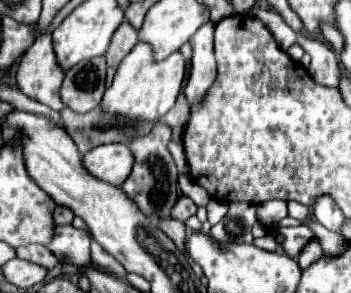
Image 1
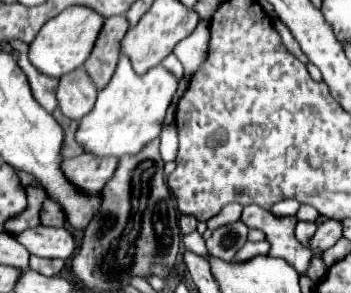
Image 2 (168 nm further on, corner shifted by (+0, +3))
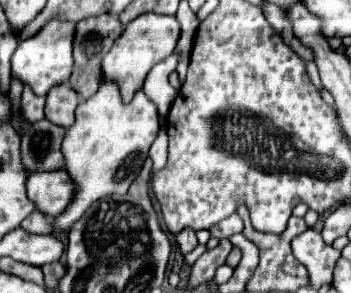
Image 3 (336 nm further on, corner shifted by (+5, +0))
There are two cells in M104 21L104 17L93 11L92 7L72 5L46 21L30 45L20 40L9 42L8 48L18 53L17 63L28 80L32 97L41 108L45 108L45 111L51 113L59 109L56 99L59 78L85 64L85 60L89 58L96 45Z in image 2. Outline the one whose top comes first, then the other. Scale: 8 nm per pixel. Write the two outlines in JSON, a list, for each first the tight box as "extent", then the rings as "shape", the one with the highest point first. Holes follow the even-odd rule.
[{"extent":[30,5,104,79],"shape":[[[72,5],[65,8],[60,14],[46,21],[36,38],[30,43],[30,62],[40,69],[41,74],[58,79],[82,67],[96,45],[96,39],[104,26],[104,21],[104,17],[93,11],[92,7]]]},{"extent":[8,40,59,113],"shape":[[[11,40],[8,48],[18,53],[17,63],[28,80],[32,97],[36,99],[36,103],[40,104],[41,108],[45,108],[45,111],[50,113],[59,109],[56,99],[59,79],[41,74],[40,69],[30,62],[29,44],[25,44],[25,42],[20,40]]]}]

